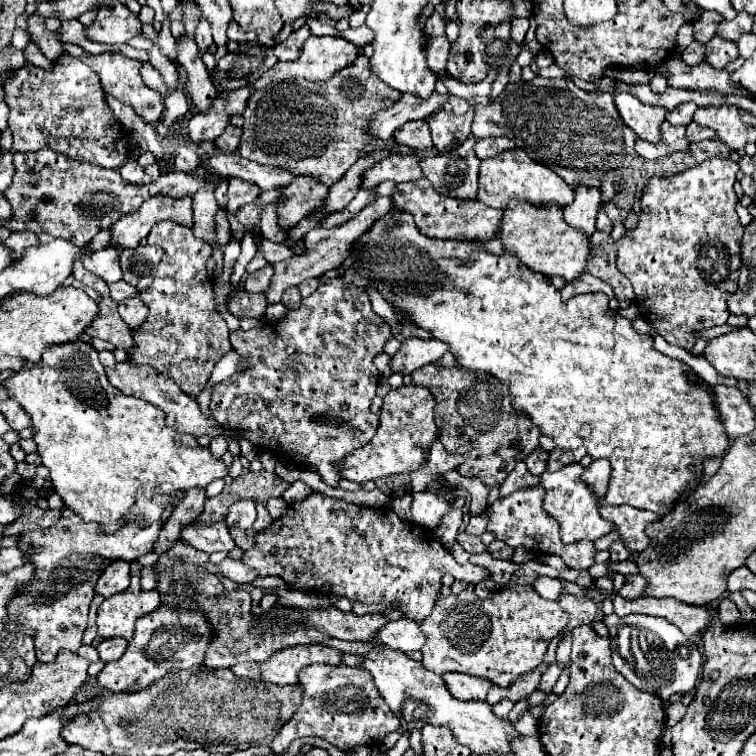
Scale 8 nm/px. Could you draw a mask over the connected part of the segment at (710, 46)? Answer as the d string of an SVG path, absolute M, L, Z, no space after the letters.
M714 36L708 44L706 44L706 62L718 70L726 68L728 62L738 58L738 46L736 42L726 42L722 36Z

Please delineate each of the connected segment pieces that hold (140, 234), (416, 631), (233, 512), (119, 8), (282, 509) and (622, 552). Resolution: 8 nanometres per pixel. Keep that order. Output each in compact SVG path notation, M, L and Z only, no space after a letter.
M148 198L134 214L122 216L112 226L114 248L134 248L162 220L172 220L182 226L192 226L192 198Z
M400 618L396 622L388 622L384 628L378 630L378 640L392 650L412 652L422 650L426 636L420 630L418 622L410 622L408 618Z
M240 500L240 502L230 506L230 512L228 512L224 522L230 528L234 526L234 528L248 530L248 528L252 528L254 520L256 520L256 506L254 506L254 502L252 500Z
M102 4L94 24L86 28L86 36L102 44L124 44L140 34L140 18L126 4Z
M270 498L268 504L266 504L266 508L268 508L268 512L270 512L272 518L280 518L282 514L286 514L288 504L282 498Z
M618 540L612 544L610 548L610 562L622 562L622 560L628 560L630 558L630 550Z

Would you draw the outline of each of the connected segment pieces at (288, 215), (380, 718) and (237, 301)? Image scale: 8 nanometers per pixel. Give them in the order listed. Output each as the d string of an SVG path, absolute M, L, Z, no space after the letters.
M300 174L296 176L282 192L282 200L278 202L278 224L288 230L296 226L308 214L320 210L330 192L330 186L324 184L316 176Z
M314 664L314 666L308 666L308 668L304 668L300 672L300 686L304 690L304 700L302 700L296 716L292 718L292 720L296 720L296 718L300 718L300 720L298 722L290 722L290 724L286 722L282 726L280 734L272 740L272 746L270 746L274 750L274 754L280 754L284 748L288 748L292 740L296 740L296 738L310 738L310 736L324 738L330 744L334 744L336 748L340 748L340 750L356 748L356 746L362 746L362 744L380 744L386 734L396 732L400 728L398 718L394 716L390 706L386 706L386 702L378 694L378 688L374 686L370 674L366 674L366 670L362 670L362 668Z
M238 288L236 296L230 302L230 312L238 320L258 320L260 326L264 326L264 310L268 308L268 302L264 294L248 294Z

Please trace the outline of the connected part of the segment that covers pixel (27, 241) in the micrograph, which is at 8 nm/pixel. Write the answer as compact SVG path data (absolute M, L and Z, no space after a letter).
M12 232L10 238L4 240L4 244L8 248L12 248L14 254L22 254L22 250L26 250L32 244L36 244L36 236L32 232Z

